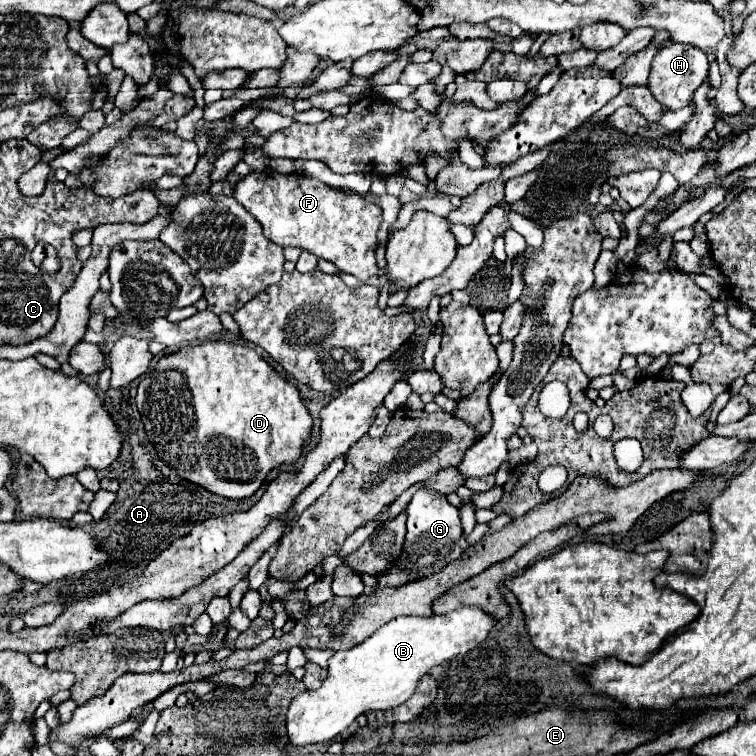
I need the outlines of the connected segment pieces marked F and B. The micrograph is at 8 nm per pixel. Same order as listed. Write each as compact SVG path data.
M266 168L244 176L234 188L234 198L262 224L264 236L274 244L312 252L318 258L334 262L342 272L352 274L362 282L378 274L375 245L382 208L374 202L372 194L344 194L316 178L296 172L280 174Z
M478 608L450 610L440 616L398 616L384 624L366 642L336 652L328 664L328 676L318 690L300 692L286 712L286 738L290 748L304 748L318 742L334 740L338 734L368 710L388 710L402 704L416 690L416 682L432 666L448 658L464 656L474 650L490 630L494 620Z

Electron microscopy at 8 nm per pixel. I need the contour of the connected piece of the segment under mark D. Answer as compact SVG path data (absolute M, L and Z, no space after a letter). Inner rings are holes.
M224 340L184 346L174 354L162 356L156 370L138 384L136 406L148 440L156 446L158 456L180 478L232 500L252 496L272 468L284 462L294 462L312 430L312 416L306 410L298 388L258 358L252 348Z

